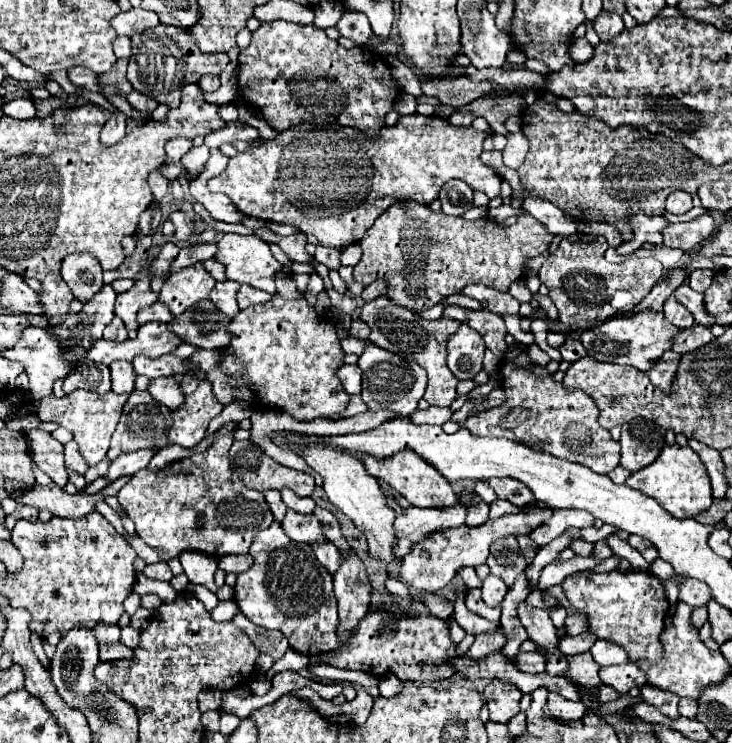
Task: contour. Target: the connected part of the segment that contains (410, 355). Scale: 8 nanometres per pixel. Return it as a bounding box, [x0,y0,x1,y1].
[359,296,461,406]

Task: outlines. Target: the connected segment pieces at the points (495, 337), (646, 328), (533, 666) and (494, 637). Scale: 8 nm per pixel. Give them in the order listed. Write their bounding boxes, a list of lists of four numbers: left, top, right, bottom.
[[467,310,507,358],[581,310,679,372],[515,652,545,674],[467,624,507,660]]

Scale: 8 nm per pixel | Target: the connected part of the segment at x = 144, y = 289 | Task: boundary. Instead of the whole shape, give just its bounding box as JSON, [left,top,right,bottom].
[115,274,159,330]

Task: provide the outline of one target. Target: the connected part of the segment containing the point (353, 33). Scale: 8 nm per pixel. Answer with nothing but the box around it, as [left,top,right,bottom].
[337,6,373,48]

